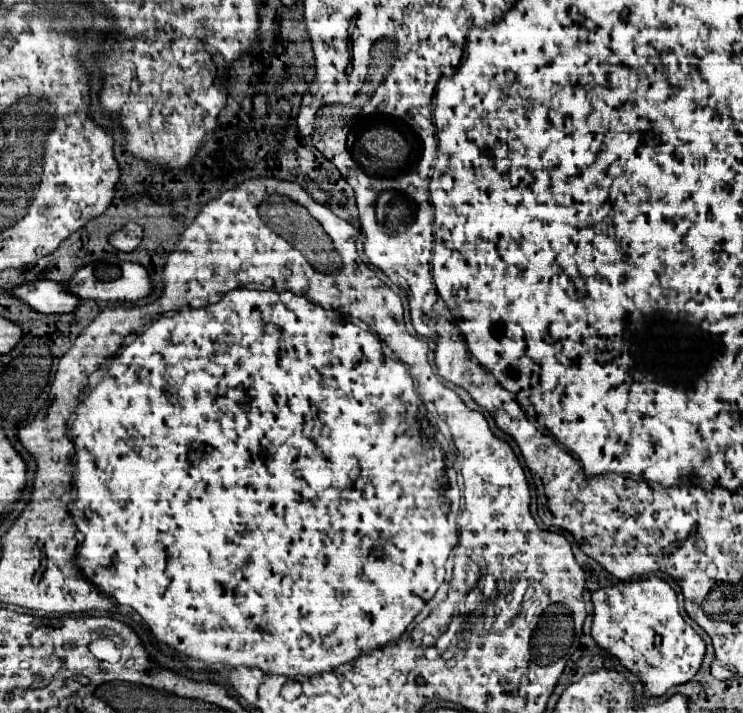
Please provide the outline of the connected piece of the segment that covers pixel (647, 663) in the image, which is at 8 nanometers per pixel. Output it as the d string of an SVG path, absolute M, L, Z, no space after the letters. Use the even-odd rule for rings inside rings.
M646 577L608 589L598 589L596 593L592 593L592 603L594 641L612 655L616 655L624 667L640 675L640 681L646 685L646 695L664 695L670 687L690 681L700 669L706 645L702 637L690 625L686 625L678 611L674 589L660 577ZM664 645L670 653L664 653ZM672 651L682 651L682 657L686 659L682 659L680 665L664 665L676 663L674 659L664 659L664 655L674 657Z

